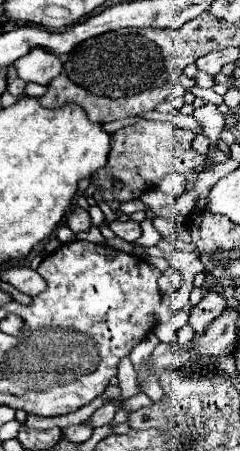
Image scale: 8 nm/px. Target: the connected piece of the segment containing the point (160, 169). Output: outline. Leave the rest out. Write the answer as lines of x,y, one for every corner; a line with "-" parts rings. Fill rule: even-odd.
142,121
138,125
124,127
114,133
112,151
108,155
108,165
102,167
96,177
96,185
100,191
110,189
116,201
134,199
134,189
146,191
160,183
160,179
172,171
190,173
200,171
204,165
204,157
198,155
190,145
195,138
191,130
174,127
171,123
162,121
-
114,181
124,183
122,189
114,189

